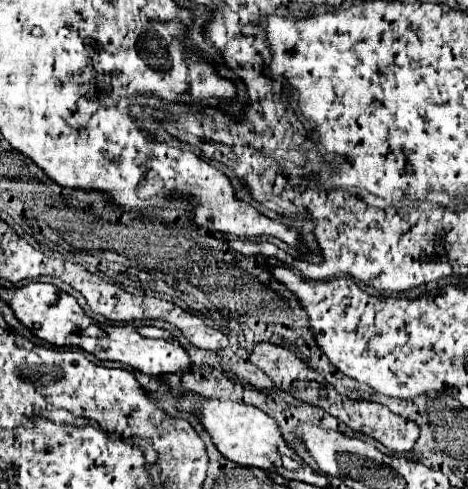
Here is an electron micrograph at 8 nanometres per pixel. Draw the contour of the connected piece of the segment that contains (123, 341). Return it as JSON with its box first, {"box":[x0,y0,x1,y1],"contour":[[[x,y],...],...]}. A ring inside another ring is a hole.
{"box":[101,325,191,377],"contour":[[[101,325],[105,337],[101,339],[103,351],[111,351],[111,349],[119,349],[121,347],[121,363],[133,367],[135,371],[141,371],[145,375],[151,377],[159,377],[165,373],[181,373],[181,371],[189,371],[191,367],[191,359],[187,355],[187,351],[177,343],[177,339],[165,331],[165,329],[157,329],[157,327],[119,327],[119,325]]]}

